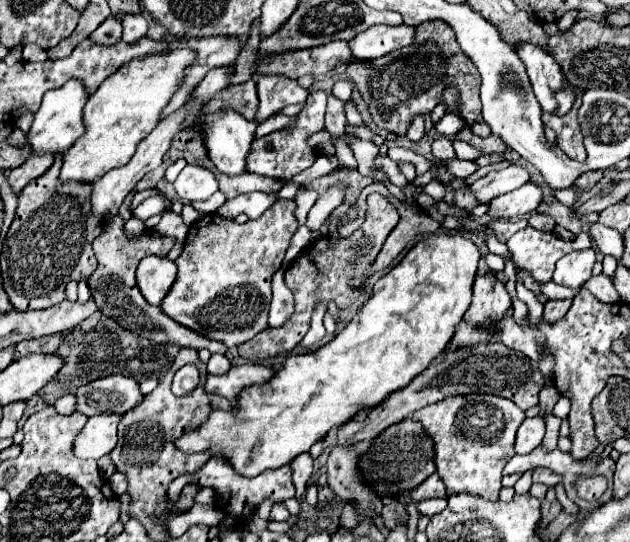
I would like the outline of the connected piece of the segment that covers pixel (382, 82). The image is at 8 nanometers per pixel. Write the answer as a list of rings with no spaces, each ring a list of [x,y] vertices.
[[[427,20],[415,26],[413,44],[389,52],[377,60],[353,62],[347,66],[351,82],[361,92],[363,100],[369,106],[369,114],[381,130],[405,136],[415,116],[429,114],[437,104],[443,102],[443,92],[449,84],[455,84],[459,90],[459,108],[455,114],[461,114],[469,124],[483,122],[479,86],[481,74],[475,64],[461,52],[453,28],[443,20]]]

